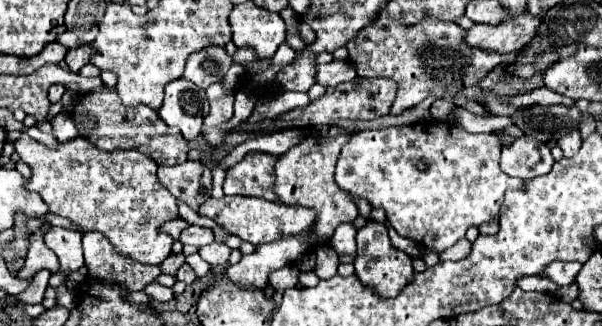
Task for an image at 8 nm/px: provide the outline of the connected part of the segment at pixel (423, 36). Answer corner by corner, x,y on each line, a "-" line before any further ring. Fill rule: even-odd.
424,18
416,26
392,22
388,28
368,24
354,40
346,44
348,58
362,78
390,78
398,84
398,96
390,114
402,114
414,108
428,96
454,98
462,88
478,84
492,68
502,62
496,52
470,48
466,44
466,30
458,24

